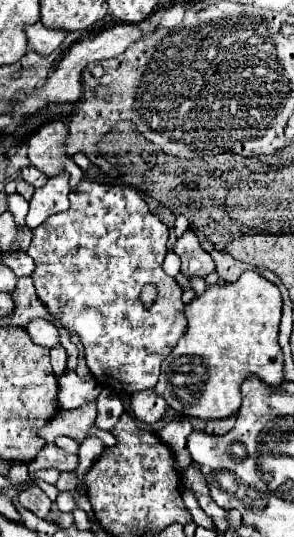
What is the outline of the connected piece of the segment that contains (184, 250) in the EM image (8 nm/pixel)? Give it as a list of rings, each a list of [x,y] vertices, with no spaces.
[[[187,230],[177,240],[173,252],[181,258],[181,274],[187,278],[193,278],[193,276],[205,278],[207,274],[215,272],[213,258],[201,248],[197,236],[191,230]]]

